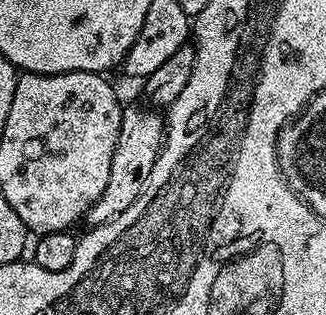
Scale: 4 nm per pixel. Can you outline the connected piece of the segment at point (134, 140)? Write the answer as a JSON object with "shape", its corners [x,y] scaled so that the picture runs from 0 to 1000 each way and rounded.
{"shape":[[[390,330],[374,349],[374,400],[356,454],[356,479],[344,498],[344,543],[331,556],[331,594],[319,594],[319,619],[294,632],[294,644],[264,673],[258,692],[267,717],[316,714],[356,683],[393,670],[405,644],[417,644],[426,613],[448,597],[448,578],[466,556],[466,530],[479,530],[479,505],[503,457],[503,371],[485,352],[457,343],[433,346],[423,333]]]}

